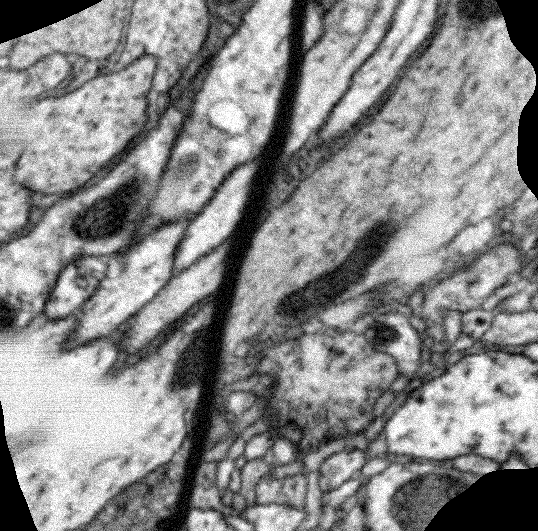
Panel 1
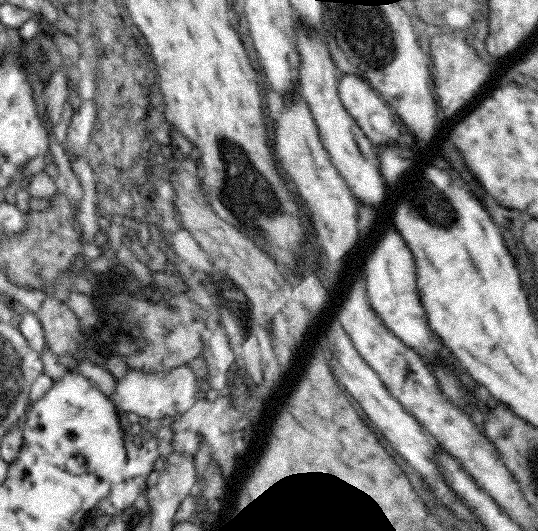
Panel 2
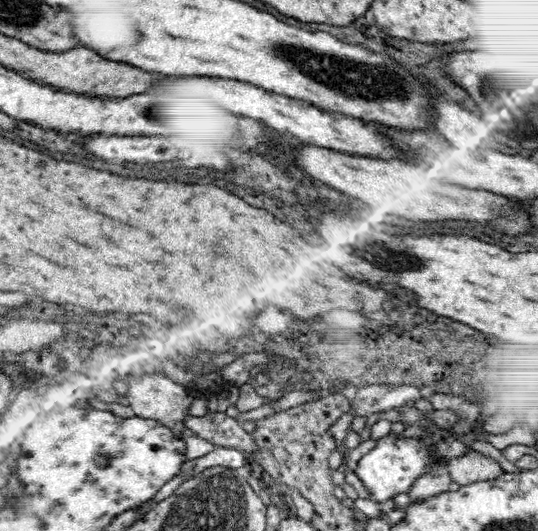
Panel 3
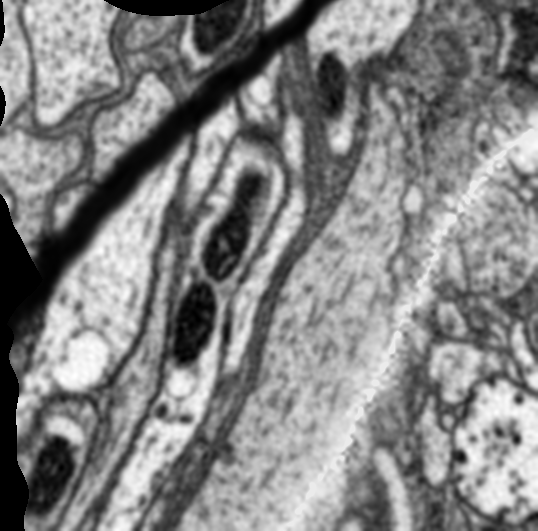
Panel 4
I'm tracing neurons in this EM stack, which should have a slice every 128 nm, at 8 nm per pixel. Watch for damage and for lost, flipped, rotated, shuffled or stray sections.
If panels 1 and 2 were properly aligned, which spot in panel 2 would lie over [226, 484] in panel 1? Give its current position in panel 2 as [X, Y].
[68, 173]

